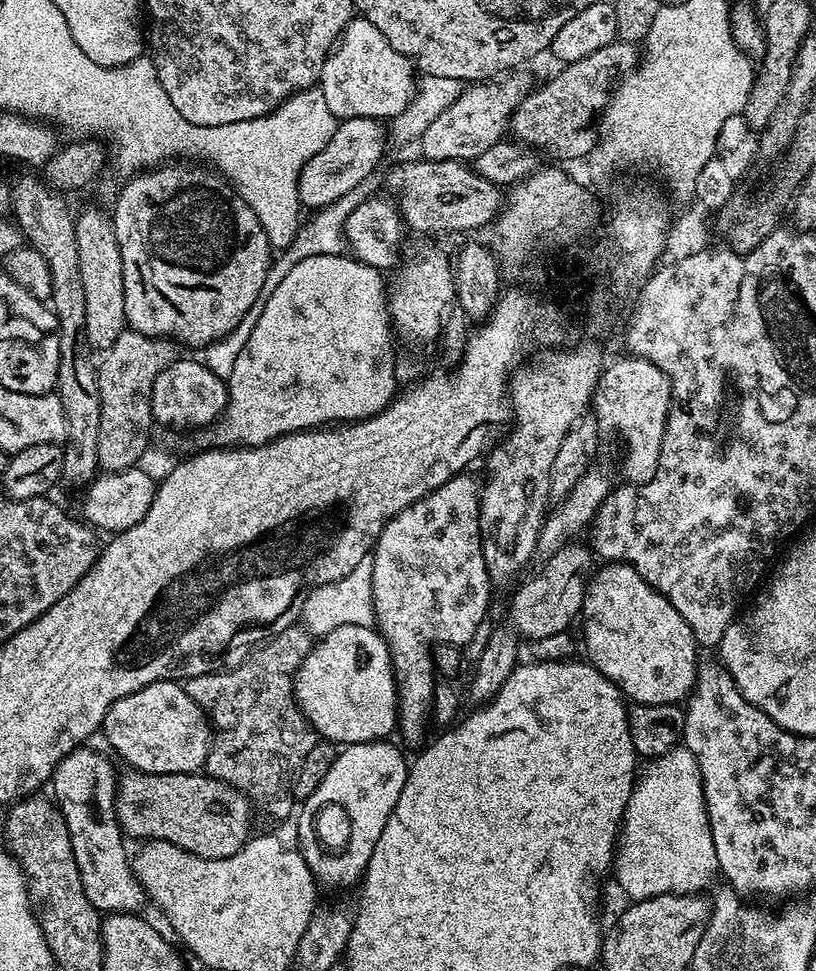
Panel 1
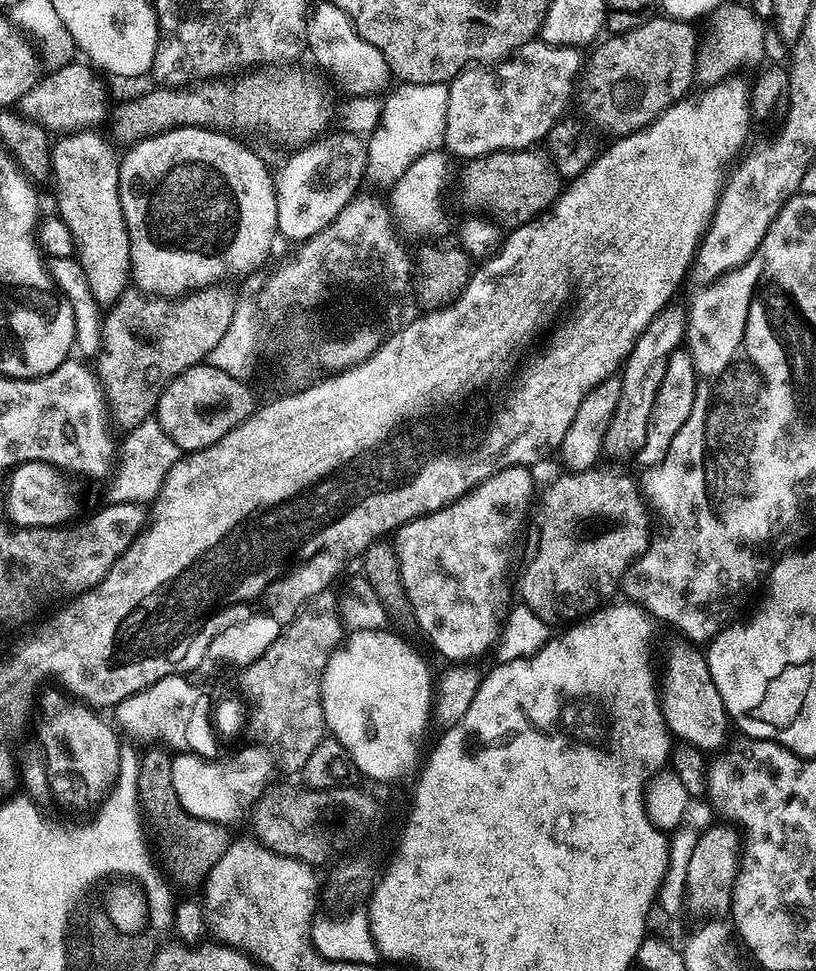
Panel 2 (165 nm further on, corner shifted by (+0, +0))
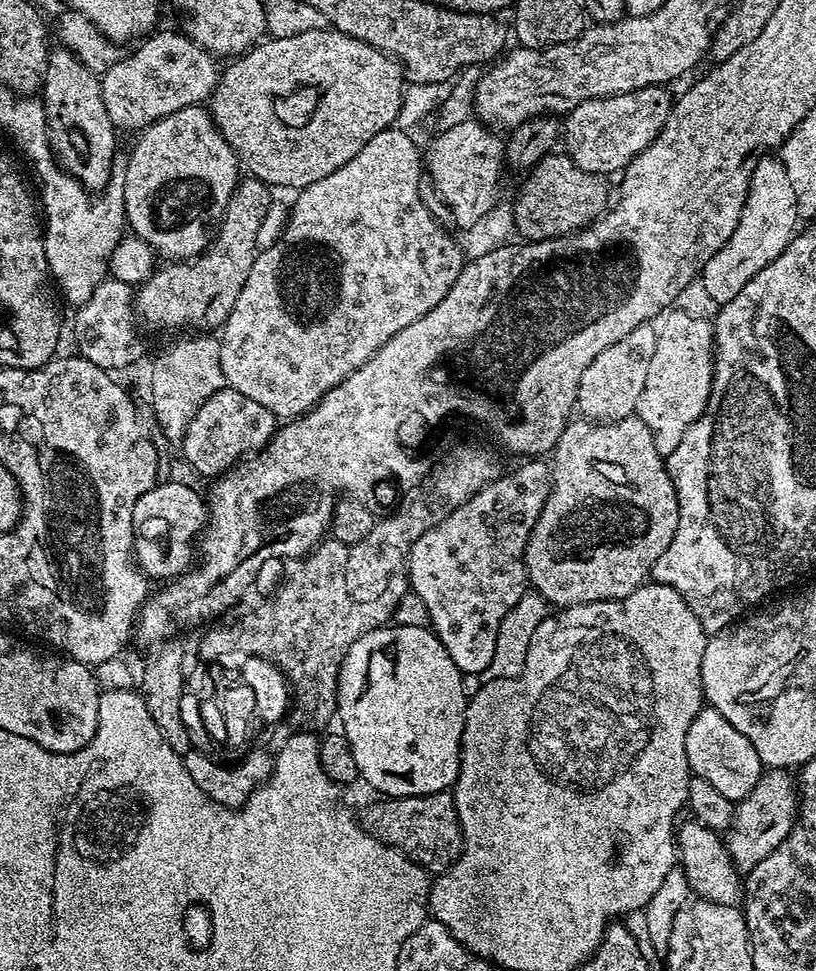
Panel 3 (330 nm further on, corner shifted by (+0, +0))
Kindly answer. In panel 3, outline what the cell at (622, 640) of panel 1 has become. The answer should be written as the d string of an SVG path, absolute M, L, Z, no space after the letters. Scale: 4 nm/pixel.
M711 706L701 707L694 722L690 722L690 730L686 730L686 758L692 776L706 778L706 782L713 784L725 798L733 802L744 800L746 794L754 790L762 775L758 750L754 750L752 743L742 734L738 734L738 730L734 730L734 726L730 726L730 722L726 722L726 718L722 718L722 714L718 714L718 710Z

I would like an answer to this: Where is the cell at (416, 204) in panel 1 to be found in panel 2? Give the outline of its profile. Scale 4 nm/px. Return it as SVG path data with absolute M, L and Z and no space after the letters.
M521 148L519 150L513 150L510 152L491 152L489 156L479 156L477 160L469 160L463 165L464 167L464 196L472 204L485 204L487 215L491 219L495 220L497 224L503 226L505 229L511 230L519 226L519 224L525 224L531 220L536 219L538 216L544 215L552 207L552 203L558 199L562 191L562 177L560 172L556 169L556 165L551 155L536 152L540 150L533 150L532 148Z

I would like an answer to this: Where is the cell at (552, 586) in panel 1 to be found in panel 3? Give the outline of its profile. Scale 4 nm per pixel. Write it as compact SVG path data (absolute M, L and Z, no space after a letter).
M633 414L621 420L607 422L593 422L587 418L573 419L562 430L556 447L550 453L550 467L552 469L552 489L542 506L542 514L538 514L538 522L534 522L534 530L528 539L528 545L524 551L524 565L528 571L529 585L549 605L557 609L569 608L575 604L589 604L599 600L620 600L626 594L630 594L641 584L649 579L654 562L662 555L662 550L670 546L674 538L674 530L678 530L678 514L680 506L676 497L674 482L668 473L665 457L660 456L658 446L654 444L654 438L639 416Z

